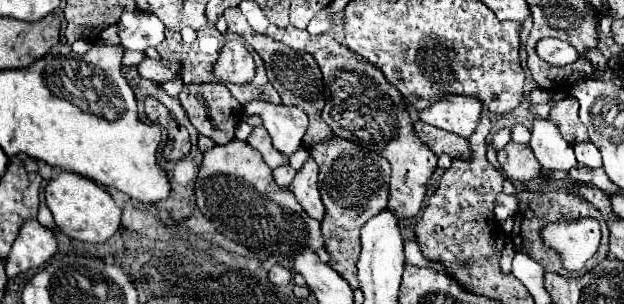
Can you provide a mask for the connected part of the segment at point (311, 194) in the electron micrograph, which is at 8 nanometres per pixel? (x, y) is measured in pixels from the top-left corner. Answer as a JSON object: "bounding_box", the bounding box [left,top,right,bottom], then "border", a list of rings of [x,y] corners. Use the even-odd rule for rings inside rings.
{"bounding_box":[290,158,324,220],"border":[[[310,158],[294,176],[290,190],[294,192],[296,200],[302,204],[304,212],[316,220],[322,220],[324,216],[324,204],[320,200],[318,192],[318,166]]]}

